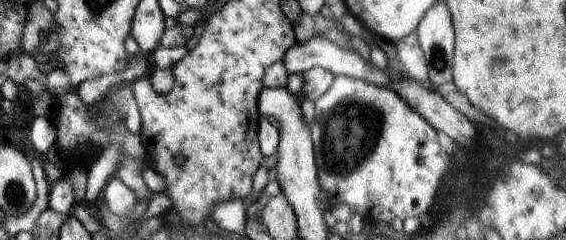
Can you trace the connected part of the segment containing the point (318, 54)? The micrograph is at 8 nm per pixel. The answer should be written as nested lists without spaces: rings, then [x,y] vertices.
[[[315,36],[311,38],[305,45],[300,46],[295,44],[291,49],[288,49],[283,56],[283,65],[287,71],[287,75],[297,75],[297,73],[306,72],[312,67],[322,67],[327,71],[332,72],[334,76],[346,75],[352,78],[357,78],[366,82],[374,83],[378,86],[390,87],[390,77],[387,69],[380,70],[373,63],[364,61],[359,53],[355,51],[345,51],[338,45],[330,42],[328,39]]]

